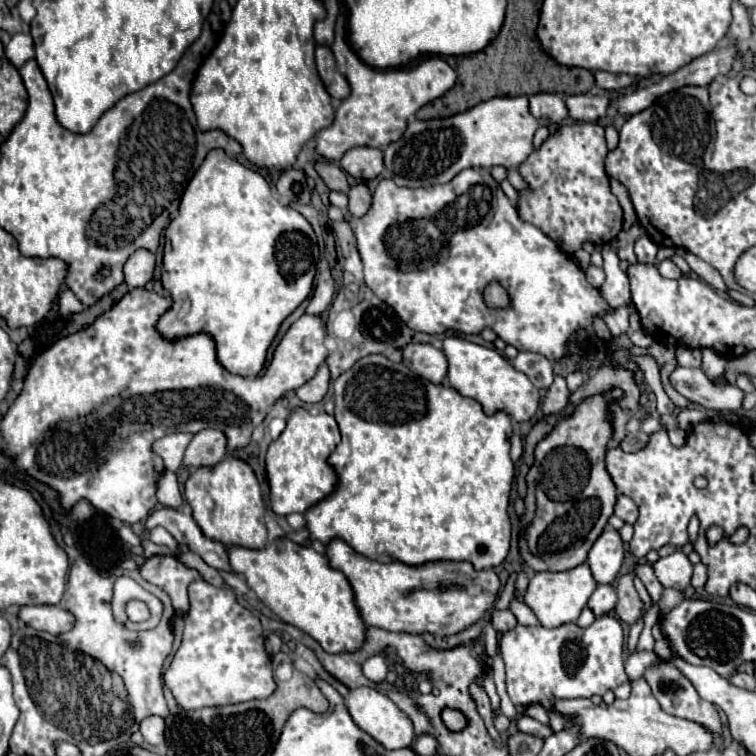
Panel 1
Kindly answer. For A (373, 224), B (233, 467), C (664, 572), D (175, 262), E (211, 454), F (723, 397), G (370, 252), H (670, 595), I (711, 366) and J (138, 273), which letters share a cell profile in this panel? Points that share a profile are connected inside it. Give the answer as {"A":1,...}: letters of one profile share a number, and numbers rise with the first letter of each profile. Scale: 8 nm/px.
{"A":1,"B":2,"C":3,"D":4,"E":5,"F":6,"G":1,"H":7,"I":8,"J":9}

